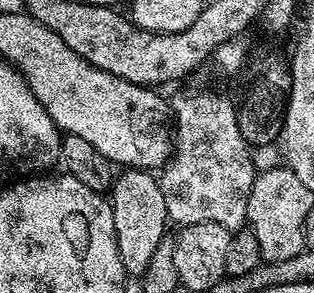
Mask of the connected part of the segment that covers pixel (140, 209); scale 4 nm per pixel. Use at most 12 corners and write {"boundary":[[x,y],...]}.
{"boundary":[[128,168],[110,193],[120,259],[142,276],[170,224],[157,175]]}

